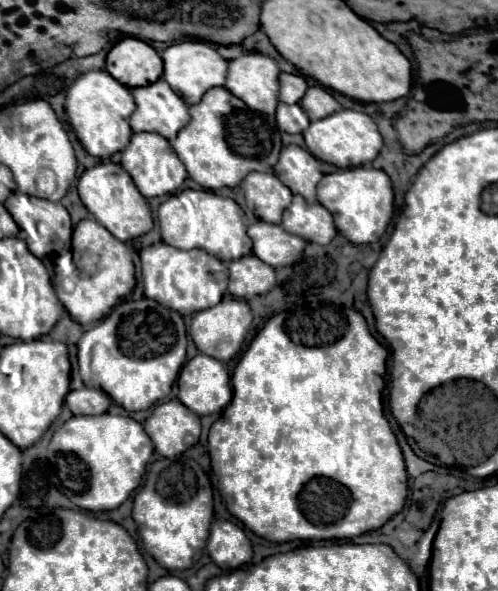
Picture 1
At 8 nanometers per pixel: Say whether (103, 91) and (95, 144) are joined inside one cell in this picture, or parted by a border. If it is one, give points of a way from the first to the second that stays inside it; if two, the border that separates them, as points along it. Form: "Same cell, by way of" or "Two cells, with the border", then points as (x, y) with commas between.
Same cell, by way of (88, 111), (89, 142)

